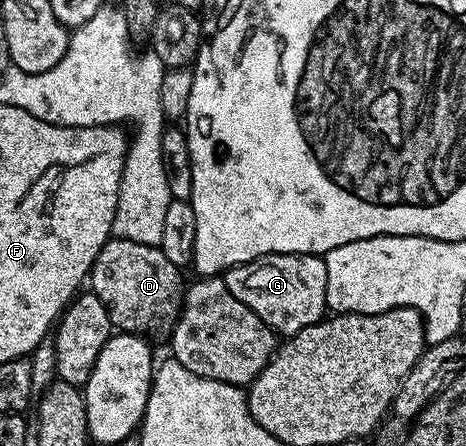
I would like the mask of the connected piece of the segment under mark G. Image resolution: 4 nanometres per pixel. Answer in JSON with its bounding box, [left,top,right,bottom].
[224,255,328,337]

